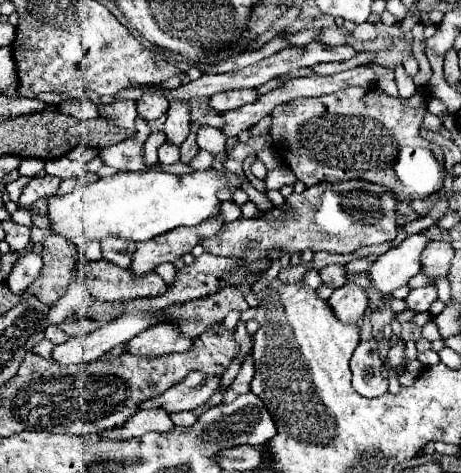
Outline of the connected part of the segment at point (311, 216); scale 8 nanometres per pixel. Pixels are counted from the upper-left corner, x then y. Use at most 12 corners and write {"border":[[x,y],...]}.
{"border":[[363,180],[317,184],[225,222],[209,254],[351,254],[397,236],[397,202]]}

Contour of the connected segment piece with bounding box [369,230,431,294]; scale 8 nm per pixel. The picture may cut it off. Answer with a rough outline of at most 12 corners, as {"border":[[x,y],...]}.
{"border":[[423,230],[381,254],[369,268],[383,294],[421,272],[421,252],[431,238]]}

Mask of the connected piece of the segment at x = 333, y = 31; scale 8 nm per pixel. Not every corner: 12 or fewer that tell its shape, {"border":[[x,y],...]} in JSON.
{"border":[[337,26],[321,30],[321,42],[345,44],[345,34]]}

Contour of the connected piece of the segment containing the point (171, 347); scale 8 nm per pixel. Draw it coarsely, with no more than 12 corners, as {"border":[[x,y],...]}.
{"border":[[169,322],[127,342],[127,352],[163,356],[187,352],[193,338]]}

